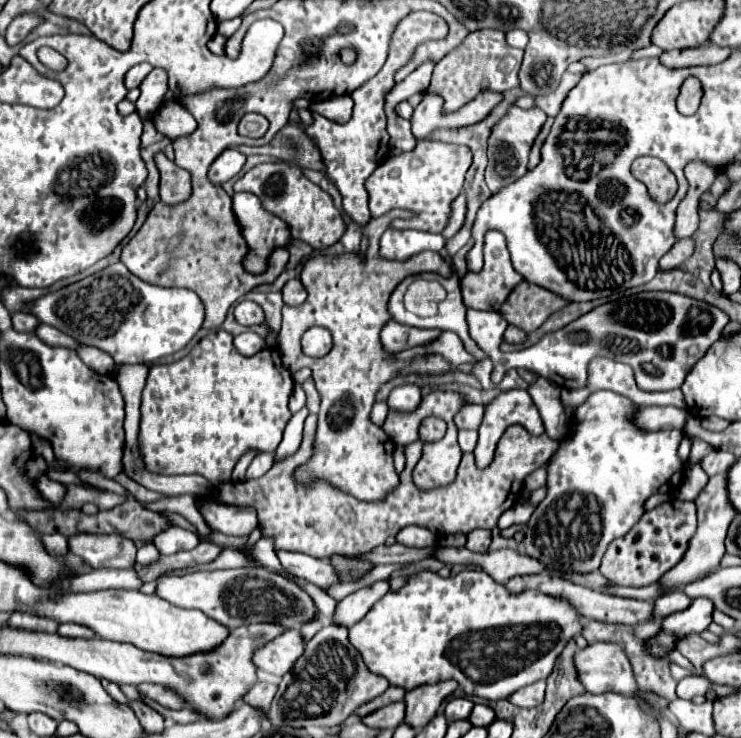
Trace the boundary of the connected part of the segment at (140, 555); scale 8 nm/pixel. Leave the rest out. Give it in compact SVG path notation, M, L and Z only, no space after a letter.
M149 542L149 544L143 544L141 548L139 548L139 552L137 552L137 564L153 564L153 562L157 562L161 558L161 554L157 552L157 548L155 548L155 544L153 542Z

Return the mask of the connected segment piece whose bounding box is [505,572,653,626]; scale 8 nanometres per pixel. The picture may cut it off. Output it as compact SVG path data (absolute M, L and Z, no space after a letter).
M547 572L541 574L529 574L529 576L515 576L513 580L509 580L505 584L505 588L509 592L525 592L525 590L537 590L537 592L545 592L563 600L569 600L569 604L573 604L573 608L577 608L579 616L583 618L591 618L591 620L601 620L607 624L629 624L635 626L643 620L651 620L651 612L653 612L653 604L645 602L645 600L635 600L635 598L621 598L621 596L613 596L607 592L597 592L579 584L573 584L571 580L559 578L559 576L551 576Z

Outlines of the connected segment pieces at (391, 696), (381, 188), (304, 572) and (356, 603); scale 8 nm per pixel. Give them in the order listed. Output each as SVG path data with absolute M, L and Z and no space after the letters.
M389 686L381 696L373 698L371 702L363 704L361 708L357 708L355 714L357 714L357 716L365 716L365 714L369 714L369 712L373 712L373 710L377 710L377 708L383 708L383 706L391 704L391 702L401 702L403 698L405 698L405 688L393 688L393 686Z
M417 140L417 146L411 152L397 154L375 168L375 172L365 182L369 192L369 210L371 218L377 218L391 208L413 210L413 220L395 220L391 228L407 230L415 228L421 232L441 232L449 220L451 200L463 190L465 174L471 164L471 152L459 144Z
M277 552L281 564L285 566L287 572L301 576L309 582L313 582L315 586L319 586L321 590L329 590L333 584L339 584L339 576L331 570L333 566L325 560L319 558L311 558L307 554L297 554L297 552Z
M379 580L373 586L367 586L367 588L361 588L361 590L349 594L347 598L343 598L343 602L337 604L333 622L351 628L369 612L369 608L377 600L381 600L381 596L385 596L385 592L389 592L389 580Z

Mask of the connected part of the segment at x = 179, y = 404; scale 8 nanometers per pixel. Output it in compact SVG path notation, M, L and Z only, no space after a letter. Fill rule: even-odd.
M215 330L211 334L211 344L213 348L209 352L200 354L196 346L179 362L155 364L149 368L141 400L141 424L137 446L145 468L153 474L201 474L211 484L223 484L231 480L233 466L237 464L243 452L247 452L249 448L273 452L281 442L285 424L291 418L287 402L293 392L293 384L291 372L283 366L279 350L275 366L275 350L265 348L255 356L241 356L233 348L233 336L225 330Z

